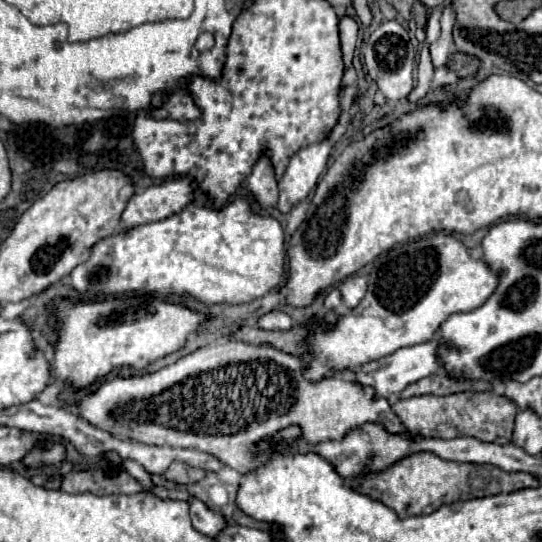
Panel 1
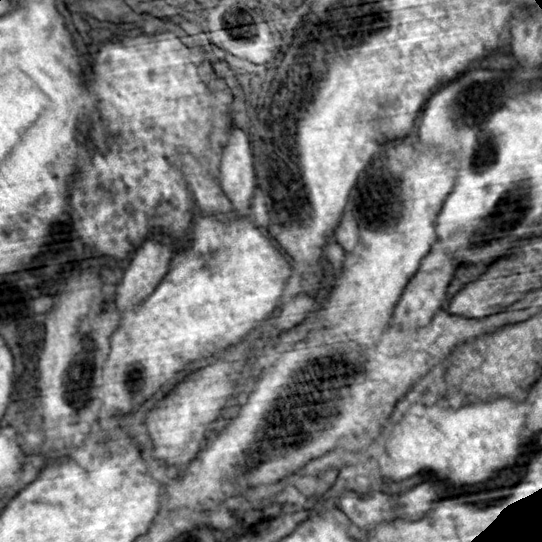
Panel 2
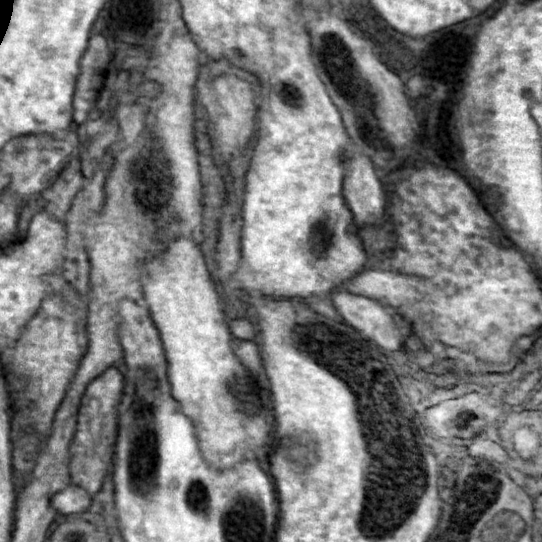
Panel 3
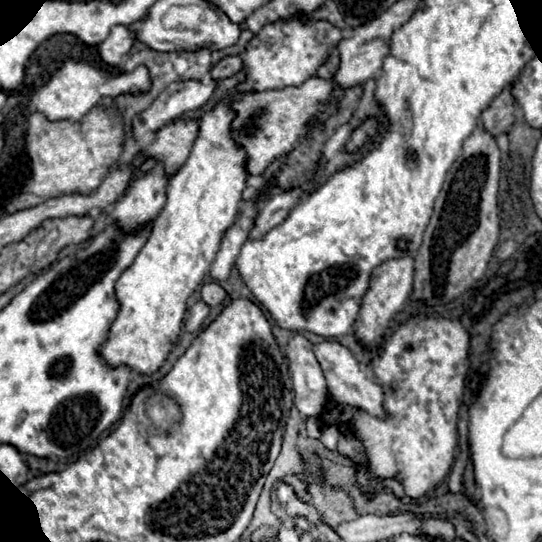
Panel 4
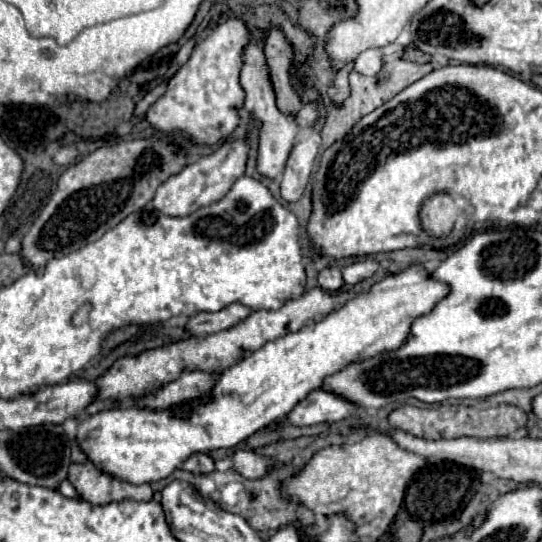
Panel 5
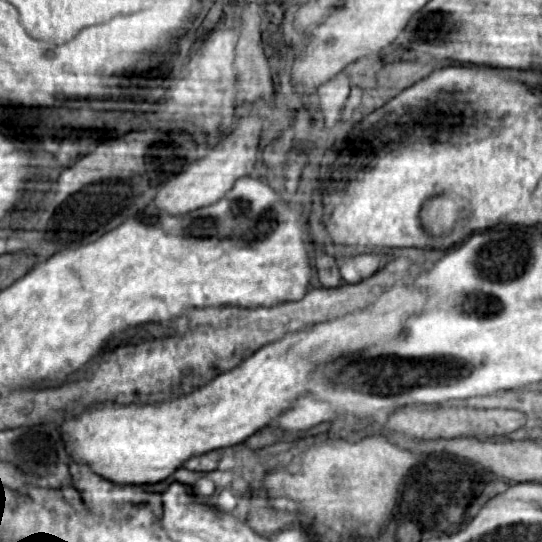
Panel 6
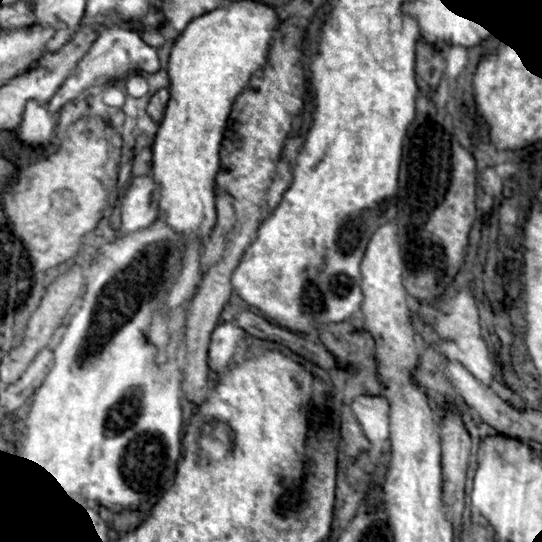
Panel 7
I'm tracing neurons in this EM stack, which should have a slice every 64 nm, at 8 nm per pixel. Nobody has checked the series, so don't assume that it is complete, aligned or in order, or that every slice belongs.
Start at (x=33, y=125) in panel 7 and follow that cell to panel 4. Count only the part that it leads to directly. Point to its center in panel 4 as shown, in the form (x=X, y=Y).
(x=111, y=51)

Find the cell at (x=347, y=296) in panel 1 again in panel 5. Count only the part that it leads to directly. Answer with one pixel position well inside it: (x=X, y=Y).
(x=364, y=269)

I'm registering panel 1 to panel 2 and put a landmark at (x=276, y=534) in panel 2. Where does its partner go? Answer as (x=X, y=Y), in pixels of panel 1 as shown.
(x=121, y=487)

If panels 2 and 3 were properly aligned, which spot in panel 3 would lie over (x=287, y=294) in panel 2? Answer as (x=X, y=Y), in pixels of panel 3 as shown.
(x=244, y=265)

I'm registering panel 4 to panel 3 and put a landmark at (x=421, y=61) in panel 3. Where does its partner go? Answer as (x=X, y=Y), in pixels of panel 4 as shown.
(x=526, y=235)

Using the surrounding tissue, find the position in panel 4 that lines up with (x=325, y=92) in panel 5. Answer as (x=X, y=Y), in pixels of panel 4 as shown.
(x=325, y=450)

